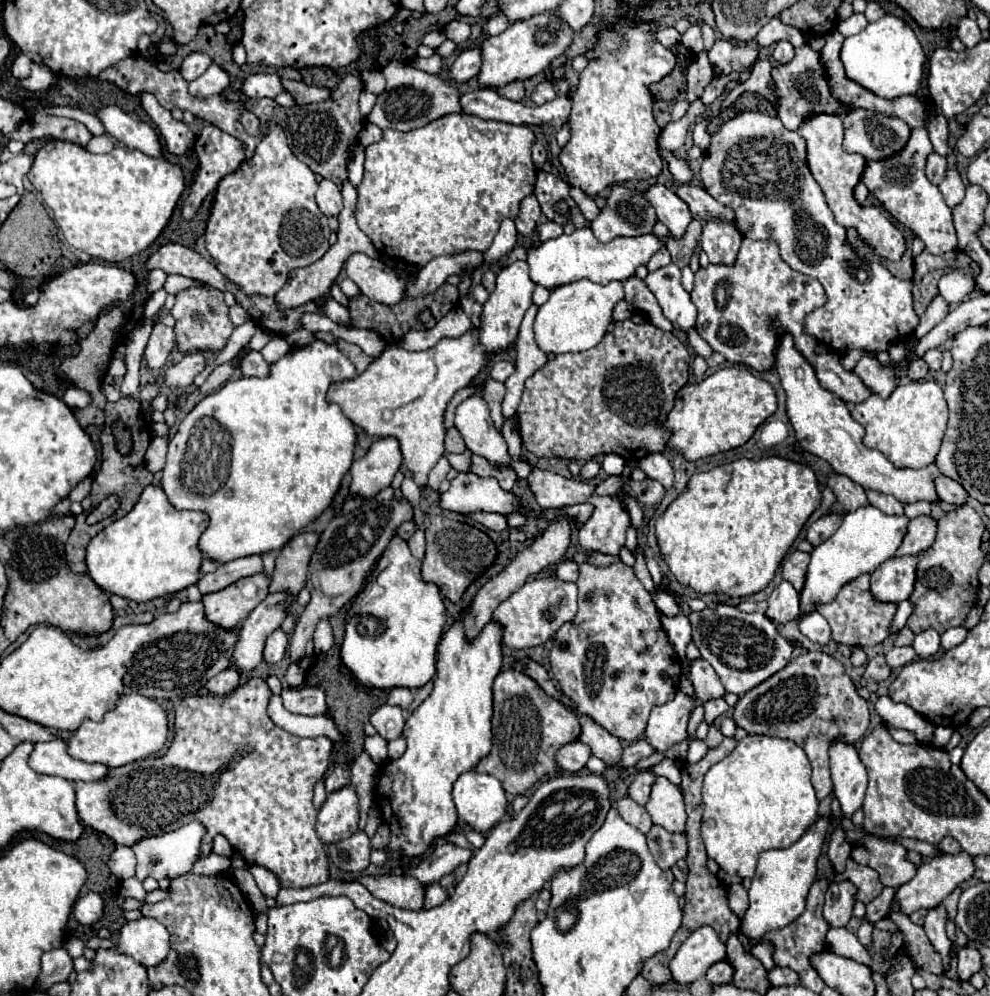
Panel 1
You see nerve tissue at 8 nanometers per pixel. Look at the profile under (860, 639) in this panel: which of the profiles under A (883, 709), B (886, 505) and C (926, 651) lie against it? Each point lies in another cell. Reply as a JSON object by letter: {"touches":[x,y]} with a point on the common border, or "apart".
{"A":"apart","B":"apart","C":"apart"}

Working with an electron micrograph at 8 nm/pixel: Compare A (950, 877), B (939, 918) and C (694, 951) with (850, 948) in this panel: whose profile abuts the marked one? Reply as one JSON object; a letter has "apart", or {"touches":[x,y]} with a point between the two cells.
{"A":"apart","B":"apart","C":"apart"}

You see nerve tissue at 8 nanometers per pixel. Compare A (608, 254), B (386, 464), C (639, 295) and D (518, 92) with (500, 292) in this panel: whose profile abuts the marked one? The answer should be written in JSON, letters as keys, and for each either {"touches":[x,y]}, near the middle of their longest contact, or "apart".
{"A":{"touches":[529,273]},"B":{"touches":[398,443]},"C":"apart","D":"apart"}

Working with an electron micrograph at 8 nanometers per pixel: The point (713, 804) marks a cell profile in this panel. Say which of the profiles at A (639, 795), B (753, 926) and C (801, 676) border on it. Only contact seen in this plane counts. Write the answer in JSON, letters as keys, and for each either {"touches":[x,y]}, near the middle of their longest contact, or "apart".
{"A":"apart","B":{"touches":[779,847]},"C":{"touches":[804,753]}}

